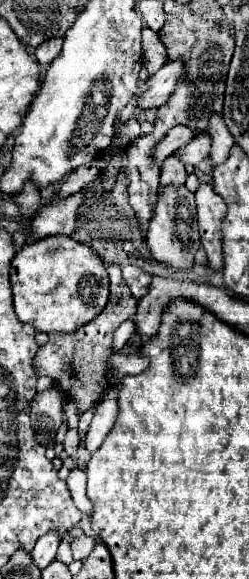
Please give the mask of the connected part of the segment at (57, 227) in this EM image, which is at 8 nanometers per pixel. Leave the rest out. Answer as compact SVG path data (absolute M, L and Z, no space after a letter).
M94 186L84 188L68 198L62 200L52 200L48 206L42 206L32 220L32 230L36 238L46 238L52 234L74 234L74 224L76 224L76 214L78 208L82 206L86 190L94 190Z

